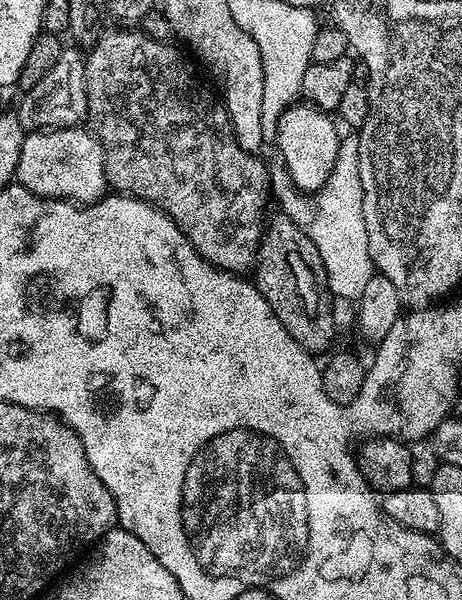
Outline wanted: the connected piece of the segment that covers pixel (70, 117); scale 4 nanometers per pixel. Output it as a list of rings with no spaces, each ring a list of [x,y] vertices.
[[[66,47],[62,57],[52,66],[52,71],[36,83],[36,87],[25,90],[21,94],[22,102],[16,106],[20,123],[28,131],[40,129],[72,129],[81,126],[86,121],[88,95],[86,94],[86,62],[80,56],[79,50]]]

